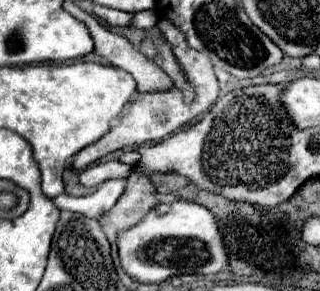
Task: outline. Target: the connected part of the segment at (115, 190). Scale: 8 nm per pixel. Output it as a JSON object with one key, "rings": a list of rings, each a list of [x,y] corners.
{"rings":[[[127,179],[107,180],[100,183],[96,192],[87,197],[71,197],[67,193],[61,193],[61,195],[53,197],[51,201],[59,209],[75,211],[75,213],[81,213],[83,217],[99,221],[103,217],[103,213],[109,211],[117,203],[117,199],[125,193],[125,183],[127,183]]]}

